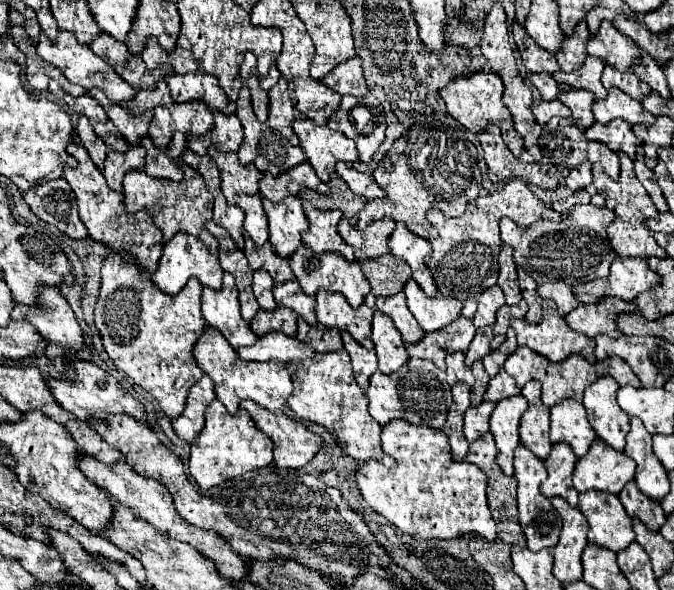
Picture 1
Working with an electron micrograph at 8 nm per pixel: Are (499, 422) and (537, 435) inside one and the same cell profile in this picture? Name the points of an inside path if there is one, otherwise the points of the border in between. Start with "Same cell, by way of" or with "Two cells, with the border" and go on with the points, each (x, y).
Two cells, with the border (520, 443), (520, 419), (522, 418), (522, 415), (526, 412), (526, 409), (528, 408), (527, 399), (521, 394)

